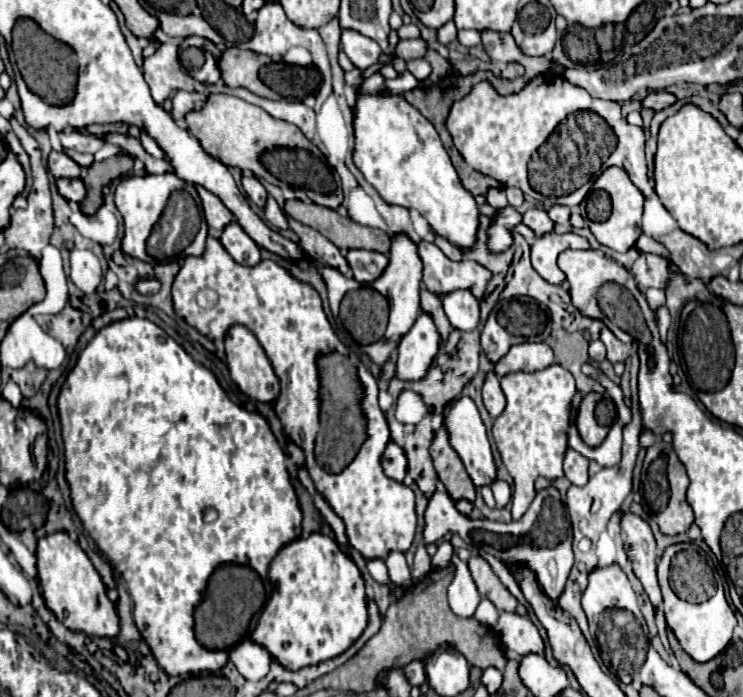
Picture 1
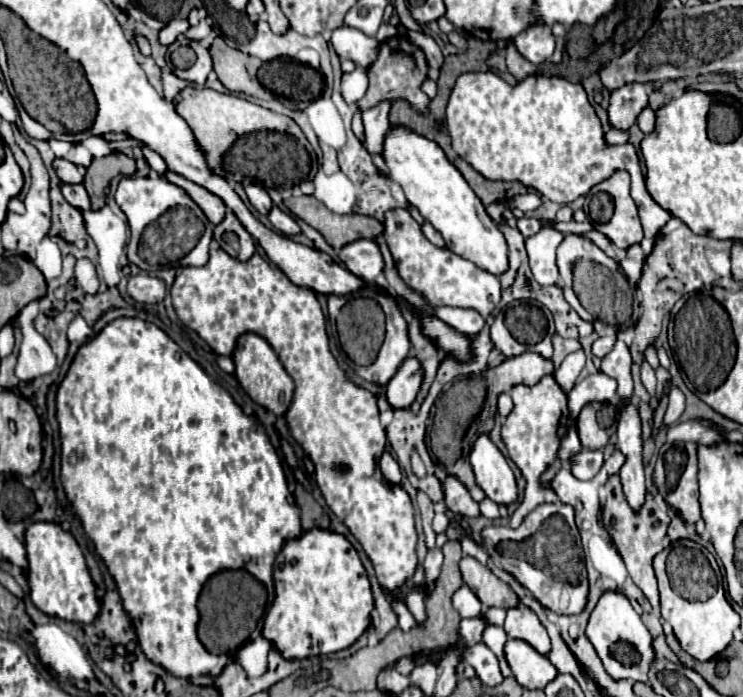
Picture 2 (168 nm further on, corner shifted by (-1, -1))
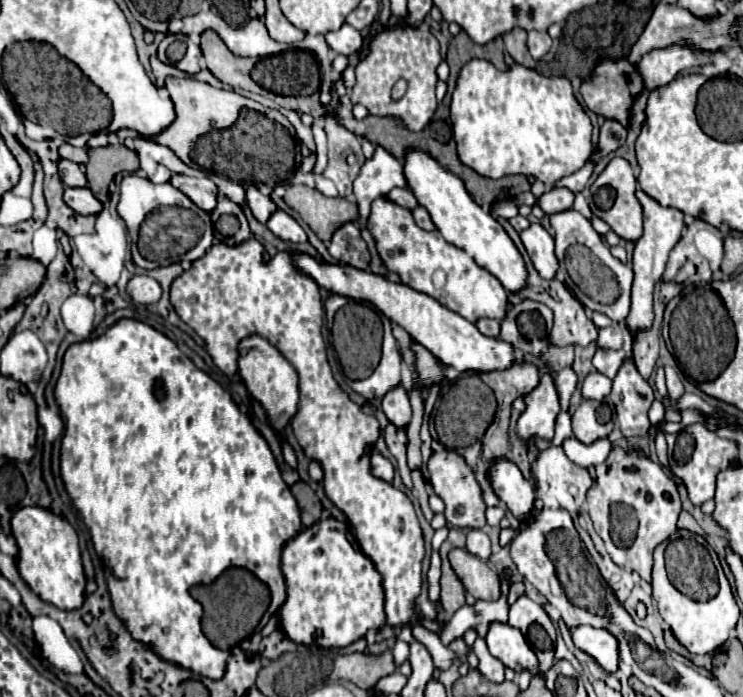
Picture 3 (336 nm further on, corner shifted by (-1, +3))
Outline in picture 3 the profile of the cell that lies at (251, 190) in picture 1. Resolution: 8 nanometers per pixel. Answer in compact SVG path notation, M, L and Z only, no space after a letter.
M255 185L247 187L247 205L259 223L267 223L267 219L277 211L277 205L271 201L271 197L263 195Z

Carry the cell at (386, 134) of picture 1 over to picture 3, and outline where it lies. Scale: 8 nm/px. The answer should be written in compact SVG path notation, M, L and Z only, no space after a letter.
M423 151L407 153L405 177L407 177L409 189L417 197L419 205L423 205L429 211L437 231L445 237L445 241L469 253L475 259L475 263L487 269L491 275L495 275L509 293L519 293L521 289L525 289L529 273L519 249L515 247L511 237L505 233L505 229L495 221L495 217L489 211L481 209L471 199L463 181L459 181L459 177L455 177L453 173L447 173L447 169L443 169L431 155Z

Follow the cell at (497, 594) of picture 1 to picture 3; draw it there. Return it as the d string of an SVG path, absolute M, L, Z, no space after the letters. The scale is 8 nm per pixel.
M453 549L449 551L449 563L467 593L471 593L475 599L493 601L499 597L499 575L485 561L465 549Z

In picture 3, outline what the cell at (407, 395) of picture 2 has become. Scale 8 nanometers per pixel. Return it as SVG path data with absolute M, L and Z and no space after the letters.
M399 385L393 391L389 391L381 401L381 409L389 419L389 423L393 423L397 429L405 429L411 421L411 405L407 389Z

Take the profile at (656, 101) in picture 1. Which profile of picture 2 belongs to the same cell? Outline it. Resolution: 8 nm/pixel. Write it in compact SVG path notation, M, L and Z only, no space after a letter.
M625 85L611 93L609 121L613 127L629 129L639 113L649 105L649 95L643 85Z

